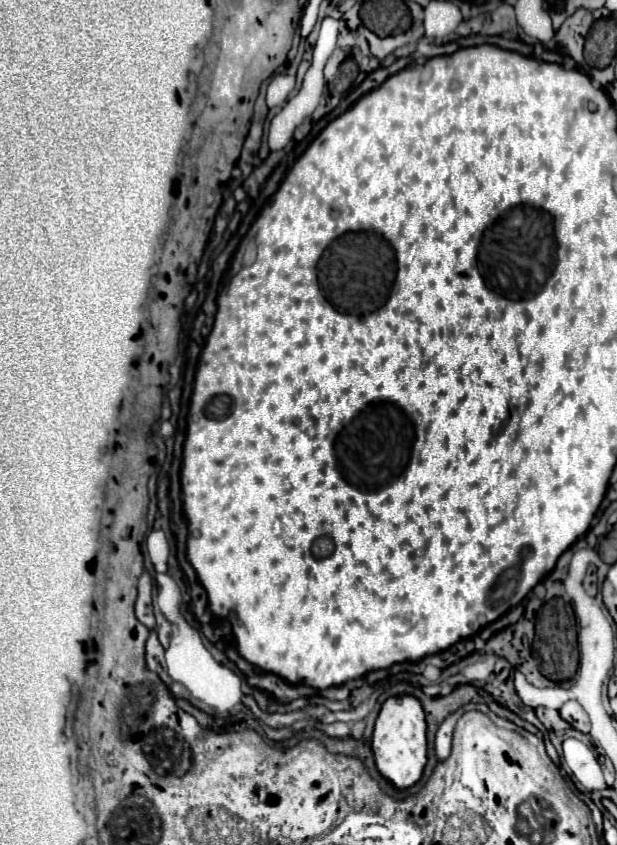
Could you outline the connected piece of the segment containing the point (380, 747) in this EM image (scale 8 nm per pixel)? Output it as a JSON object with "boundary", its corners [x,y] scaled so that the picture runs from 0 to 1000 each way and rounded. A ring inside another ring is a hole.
{"boundary":[[[647,822],[630,825],[611,849],[601,884],[608,893],[611,910],[624,922],[630,922],[643,934],[660,934],[669,927],[679,924],[686,908],[692,903],[692,856],[689,856],[689,841],[682,837],[682,830],[669,822]]]}

